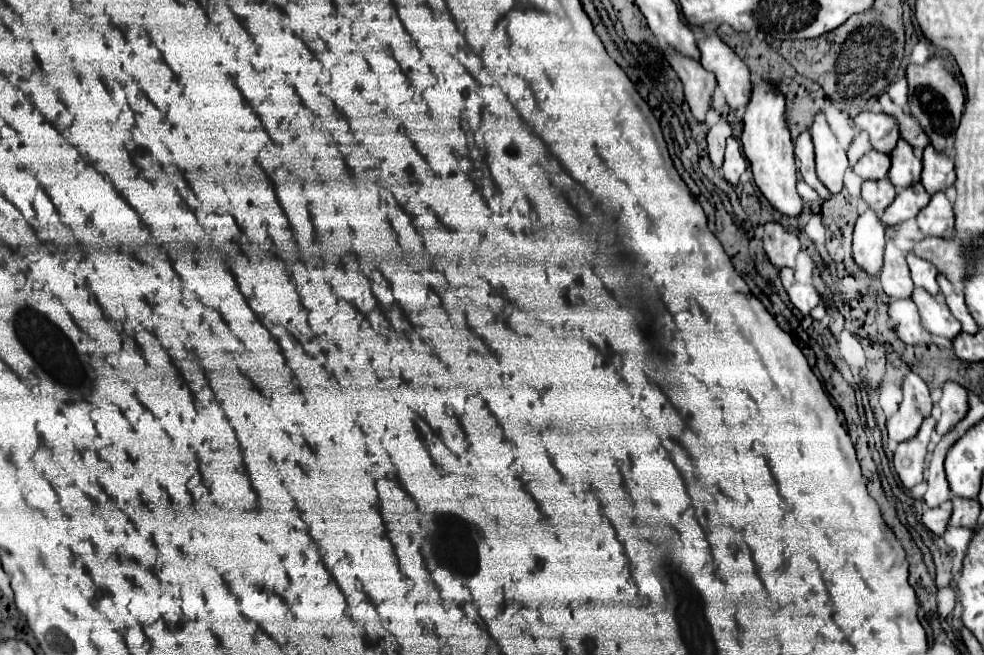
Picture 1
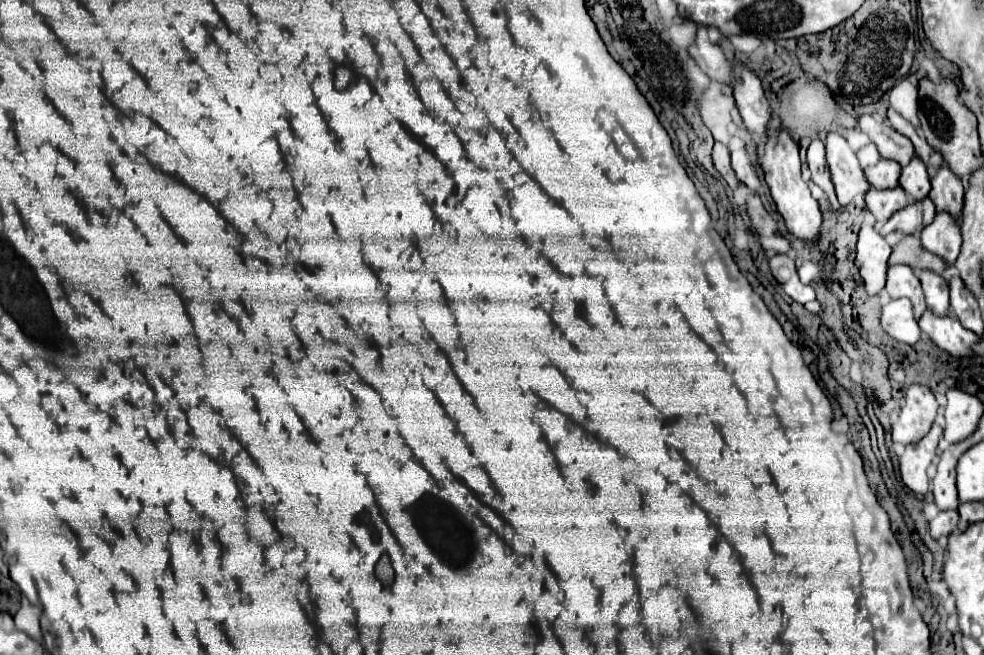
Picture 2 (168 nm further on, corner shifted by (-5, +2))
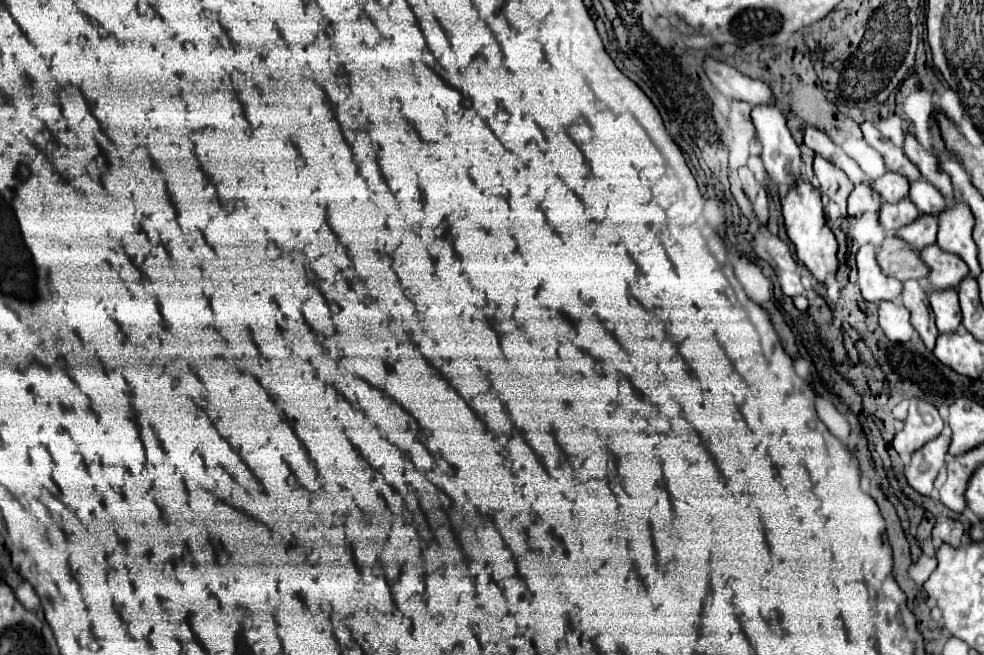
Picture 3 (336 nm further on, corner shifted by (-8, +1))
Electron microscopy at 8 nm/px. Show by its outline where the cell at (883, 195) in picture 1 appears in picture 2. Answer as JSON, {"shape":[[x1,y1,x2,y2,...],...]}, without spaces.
{"shape":[[871,187,865,195,865,201,867,201,867,207,875,215,879,225,885,223,895,211,899,211,907,205,907,197,905,197,905,191,901,187,895,187,895,189]]}

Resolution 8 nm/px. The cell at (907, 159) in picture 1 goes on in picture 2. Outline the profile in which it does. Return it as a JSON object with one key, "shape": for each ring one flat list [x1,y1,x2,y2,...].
{"shape":[[913,157,911,163,901,169,899,185,915,201,921,201,923,197,929,195,929,189,931,189,929,173,927,173,927,167,923,165,923,161,919,161,919,157]]}

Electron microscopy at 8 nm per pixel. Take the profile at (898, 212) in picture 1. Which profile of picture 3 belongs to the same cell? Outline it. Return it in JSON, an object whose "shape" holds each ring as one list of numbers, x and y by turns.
{"shape":[[922,216,918,218,914,224,904,226,896,232,898,238,902,238,904,242,908,242,914,250,922,250,930,244,936,242,936,230,938,230,938,222,932,216]]}

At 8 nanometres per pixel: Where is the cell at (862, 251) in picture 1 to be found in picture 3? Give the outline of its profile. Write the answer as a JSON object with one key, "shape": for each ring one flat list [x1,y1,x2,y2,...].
{"shape":[[866,244,856,254,858,262,858,280,860,280,860,292,864,300,868,302,880,302,880,300,896,300,902,294,902,282,888,278,882,274,878,262,876,262,876,248]]}

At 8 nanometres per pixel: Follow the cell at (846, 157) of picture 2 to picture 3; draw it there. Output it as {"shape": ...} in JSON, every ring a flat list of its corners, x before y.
{"shape":[[856,184,850,198,848,198,848,214,860,214,860,212,876,212,882,206,882,198,868,186,868,184]]}

